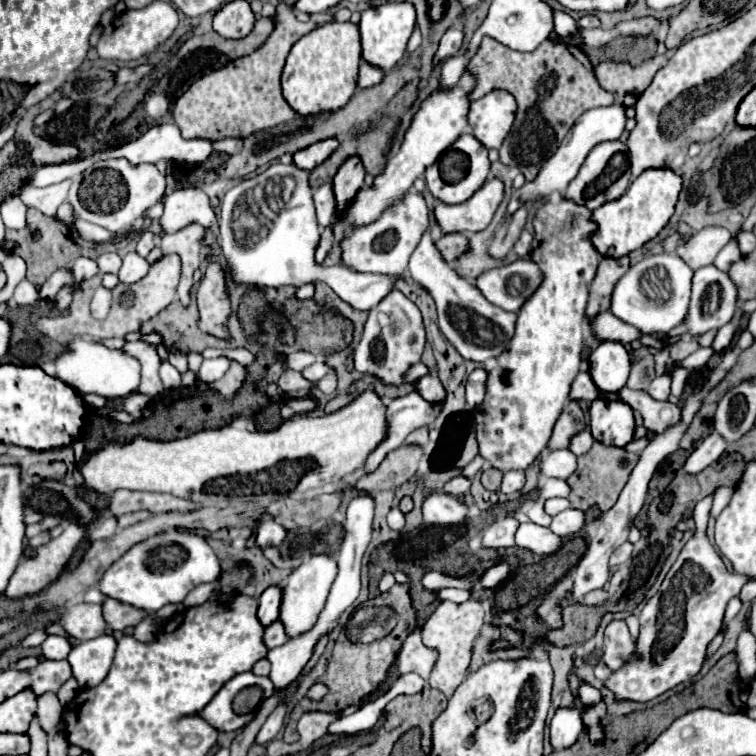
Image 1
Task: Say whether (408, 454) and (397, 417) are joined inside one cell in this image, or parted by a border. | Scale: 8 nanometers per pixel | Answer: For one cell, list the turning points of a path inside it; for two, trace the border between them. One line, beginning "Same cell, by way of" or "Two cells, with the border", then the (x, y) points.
Two cells, with the border (365, 472), (371, 473), (375, 471), (380, 466), (380, 463), (383, 463), (386, 455), (391, 454), (392, 451), (405, 444)

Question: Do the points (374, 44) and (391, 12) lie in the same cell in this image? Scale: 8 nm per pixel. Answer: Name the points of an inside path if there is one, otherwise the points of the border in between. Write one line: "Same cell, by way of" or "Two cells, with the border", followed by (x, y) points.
Same cell, by way of (391, 33)

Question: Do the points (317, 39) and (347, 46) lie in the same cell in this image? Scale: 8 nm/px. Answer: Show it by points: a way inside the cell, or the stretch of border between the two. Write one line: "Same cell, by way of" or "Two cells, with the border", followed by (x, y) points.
Same cell, by way of (332, 47)

